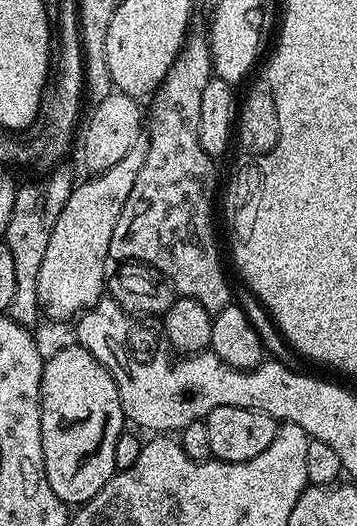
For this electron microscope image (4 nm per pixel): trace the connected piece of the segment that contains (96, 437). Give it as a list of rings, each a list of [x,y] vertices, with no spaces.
[[[76,343],[46,360],[41,376],[41,438],[47,483],[66,506],[86,505],[117,472],[115,443],[127,418],[121,409],[115,379]]]

